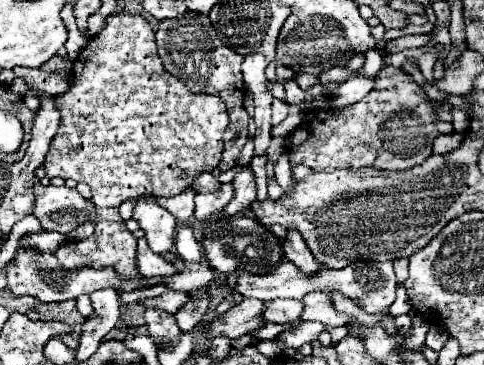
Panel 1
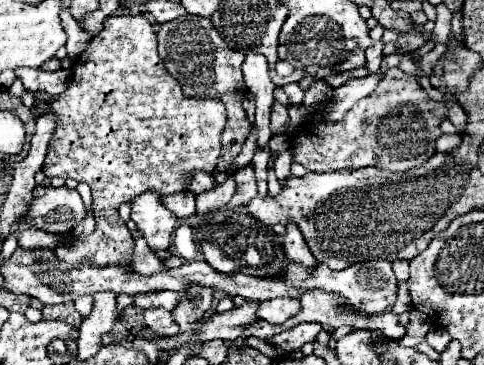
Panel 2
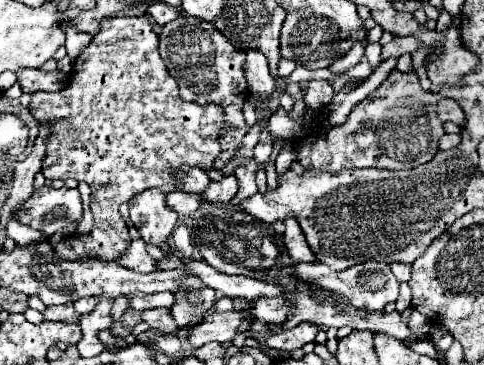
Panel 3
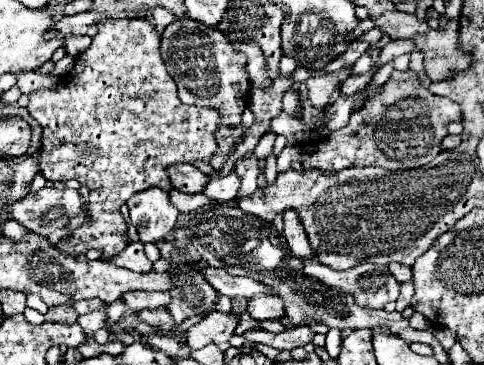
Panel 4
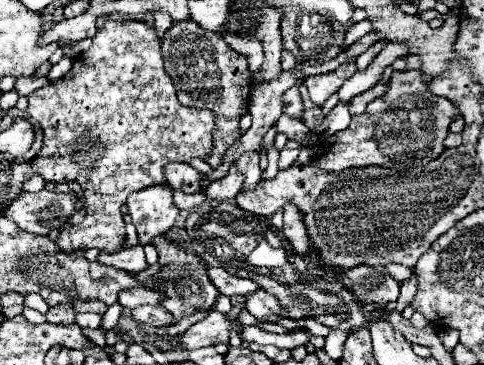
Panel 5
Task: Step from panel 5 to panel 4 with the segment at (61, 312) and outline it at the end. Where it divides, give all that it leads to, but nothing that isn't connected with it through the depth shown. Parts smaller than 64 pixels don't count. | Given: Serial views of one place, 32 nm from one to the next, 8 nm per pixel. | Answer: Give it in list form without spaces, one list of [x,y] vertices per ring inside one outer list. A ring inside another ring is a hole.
[[[66,304],[66,306],[52,306],[46,312],[46,320],[48,322],[76,322],[78,314],[76,314],[76,310],[70,304]]]

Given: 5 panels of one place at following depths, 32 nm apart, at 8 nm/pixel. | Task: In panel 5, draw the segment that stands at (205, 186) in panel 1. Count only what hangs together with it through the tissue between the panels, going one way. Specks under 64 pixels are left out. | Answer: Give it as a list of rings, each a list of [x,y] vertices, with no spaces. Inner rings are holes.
[[[168,164],[168,168],[164,168],[164,174],[168,176],[168,184],[174,190],[184,190],[190,194],[200,192],[202,174],[190,164]]]

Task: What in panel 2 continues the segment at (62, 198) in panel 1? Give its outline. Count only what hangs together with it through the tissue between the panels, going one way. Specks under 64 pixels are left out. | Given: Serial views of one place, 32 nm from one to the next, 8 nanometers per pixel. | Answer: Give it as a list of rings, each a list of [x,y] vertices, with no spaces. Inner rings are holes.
[[[36,186],[34,200],[26,216],[34,218],[36,226],[44,232],[66,234],[84,220],[86,206],[78,190],[70,190],[66,186]]]

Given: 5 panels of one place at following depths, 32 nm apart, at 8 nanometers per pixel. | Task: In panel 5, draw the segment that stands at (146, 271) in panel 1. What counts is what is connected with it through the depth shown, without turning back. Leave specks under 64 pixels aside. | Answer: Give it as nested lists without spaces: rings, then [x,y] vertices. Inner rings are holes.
[[[140,244],[124,248],[124,250],[116,252],[116,254],[104,254],[104,252],[100,252],[98,262],[114,264],[116,268],[124,268],[126,272],[136,272],[136,274],[150,268],[150,264],[146,262],[146,256],[144,256],[144,248]]]

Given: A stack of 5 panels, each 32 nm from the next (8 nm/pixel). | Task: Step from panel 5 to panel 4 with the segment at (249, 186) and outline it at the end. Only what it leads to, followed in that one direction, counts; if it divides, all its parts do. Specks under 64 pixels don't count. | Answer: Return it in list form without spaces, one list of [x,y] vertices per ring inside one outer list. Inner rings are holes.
[[[246,156],[242,160],[236,162],[236,174],[240,176],[242,184],[240,184],[240,190],[238,190],[238,196],[236,200],[244,194],[252,194],[258,186],[256,186],[256,178],[260,174],[260,166],[258,166],[258,158],[256,156]]]

